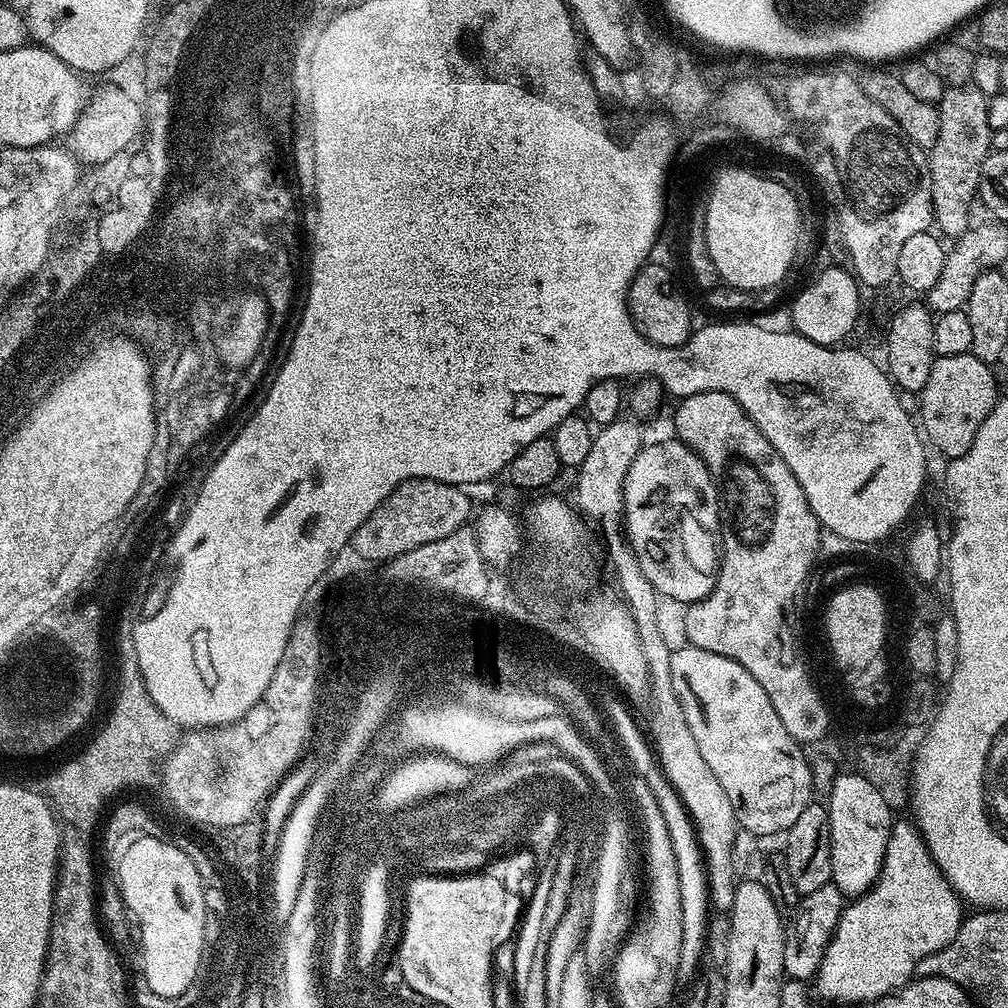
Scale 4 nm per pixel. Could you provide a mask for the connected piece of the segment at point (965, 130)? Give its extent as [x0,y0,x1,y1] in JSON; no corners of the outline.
[928,82,994,238]

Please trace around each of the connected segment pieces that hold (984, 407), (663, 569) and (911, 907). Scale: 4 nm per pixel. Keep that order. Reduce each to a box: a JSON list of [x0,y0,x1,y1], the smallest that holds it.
[[918,352,998,458],[623,438,720,605],[814,818,966,1006]]

